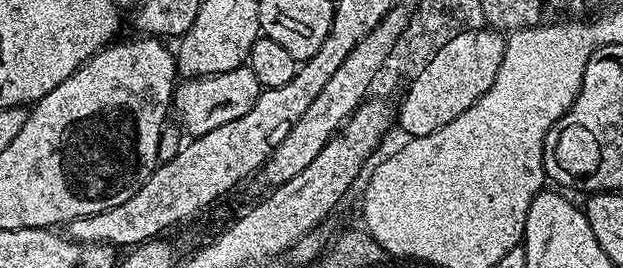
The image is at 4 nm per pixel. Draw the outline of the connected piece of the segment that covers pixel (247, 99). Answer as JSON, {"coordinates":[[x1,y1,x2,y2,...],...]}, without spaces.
{"coordinates":[[241,66,234,70,219,72,213,76,198,76,188,78,177,87,173,98,171,111,176,112,175,123,189,137,195,138,202,134,210,134,210,130,218,130,218,126,226,126,226,122,234,122,234,118,242,118,258,102,262,91,258,78,254,78,254,70]]}

